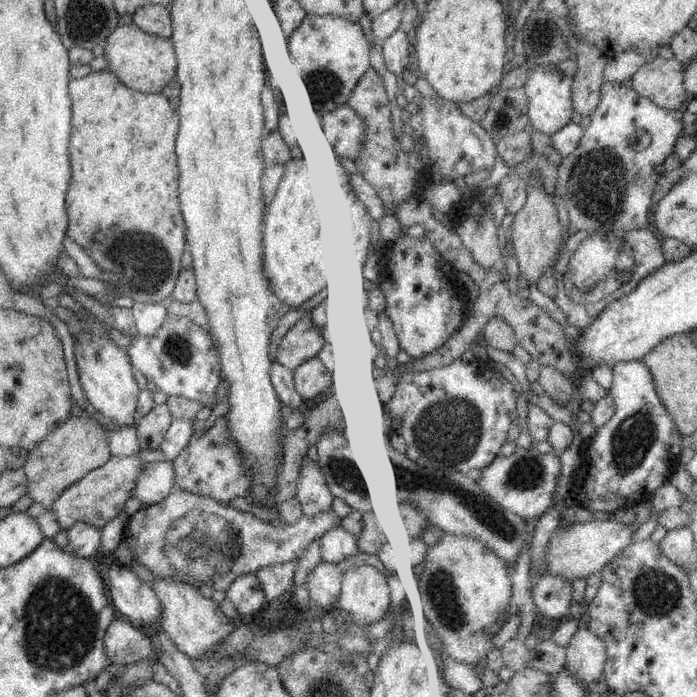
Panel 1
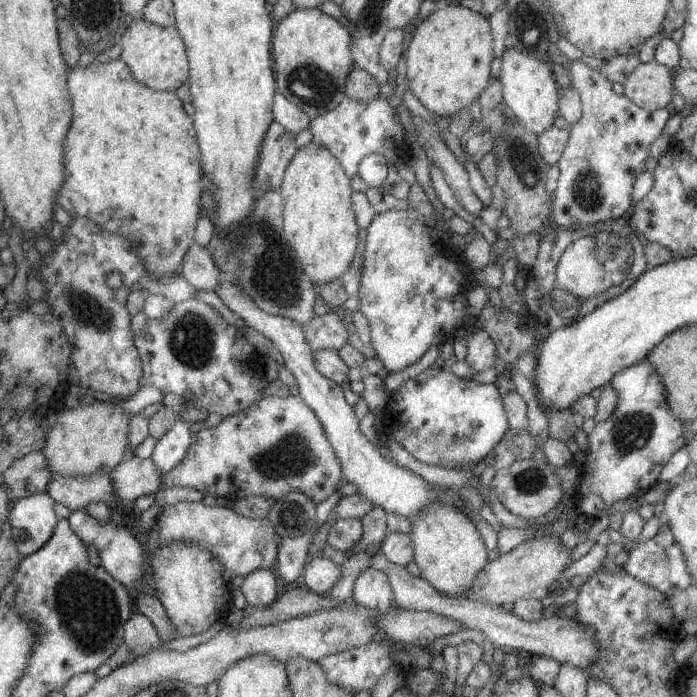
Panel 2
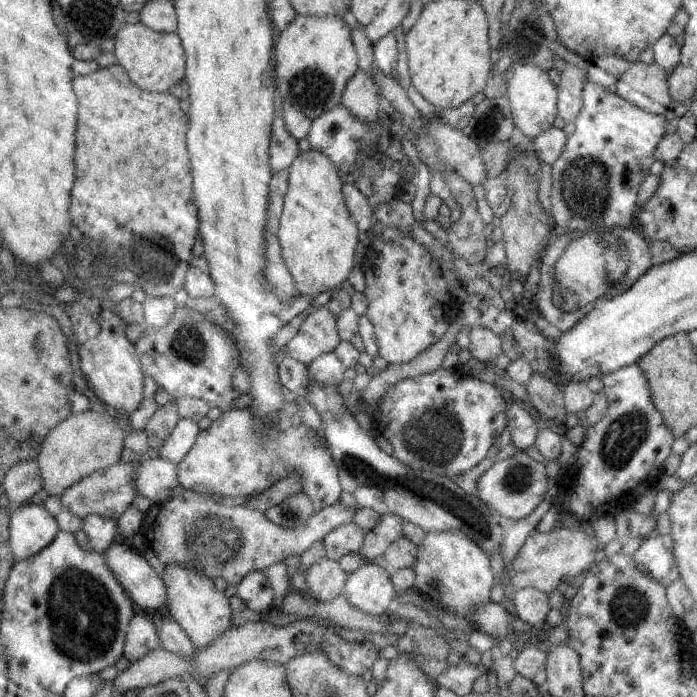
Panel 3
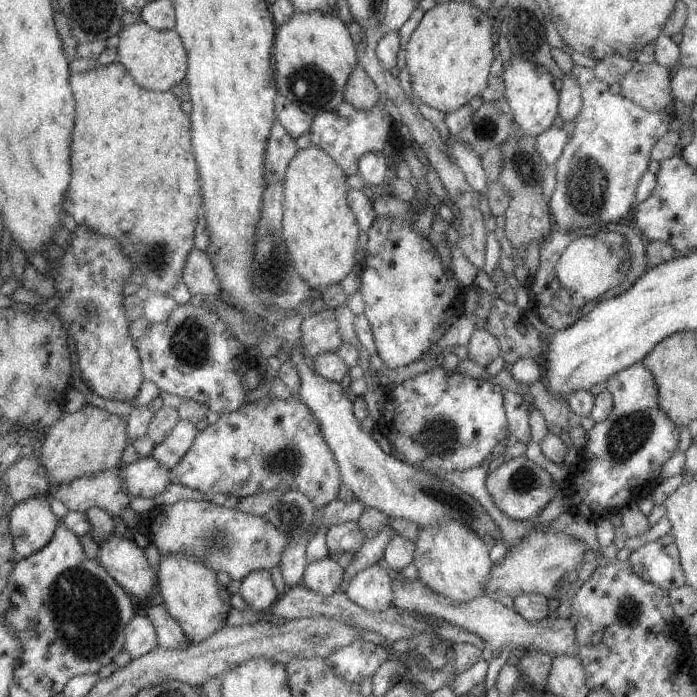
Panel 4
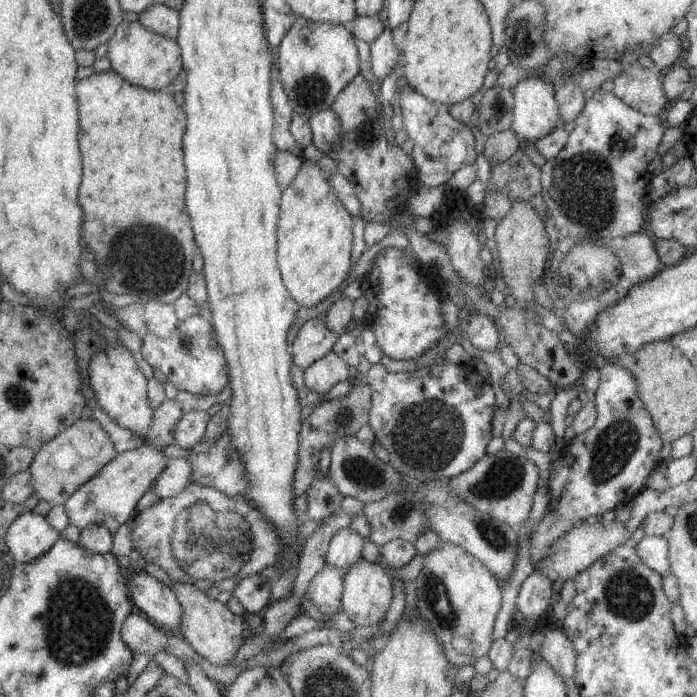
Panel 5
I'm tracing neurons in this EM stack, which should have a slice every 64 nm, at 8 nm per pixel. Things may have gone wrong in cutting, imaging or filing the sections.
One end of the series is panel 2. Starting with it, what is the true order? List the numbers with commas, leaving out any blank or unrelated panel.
2, 4, 3, 1, 5

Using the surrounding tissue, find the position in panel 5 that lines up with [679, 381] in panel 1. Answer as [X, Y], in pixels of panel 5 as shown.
[668, 384]

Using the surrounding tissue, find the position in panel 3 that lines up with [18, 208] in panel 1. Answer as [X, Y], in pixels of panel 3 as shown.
[28, 205]

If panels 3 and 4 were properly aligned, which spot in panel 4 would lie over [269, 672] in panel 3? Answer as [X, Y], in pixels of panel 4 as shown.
[269, 672]

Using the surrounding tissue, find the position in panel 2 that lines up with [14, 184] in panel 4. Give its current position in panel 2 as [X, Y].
[14, 184]

